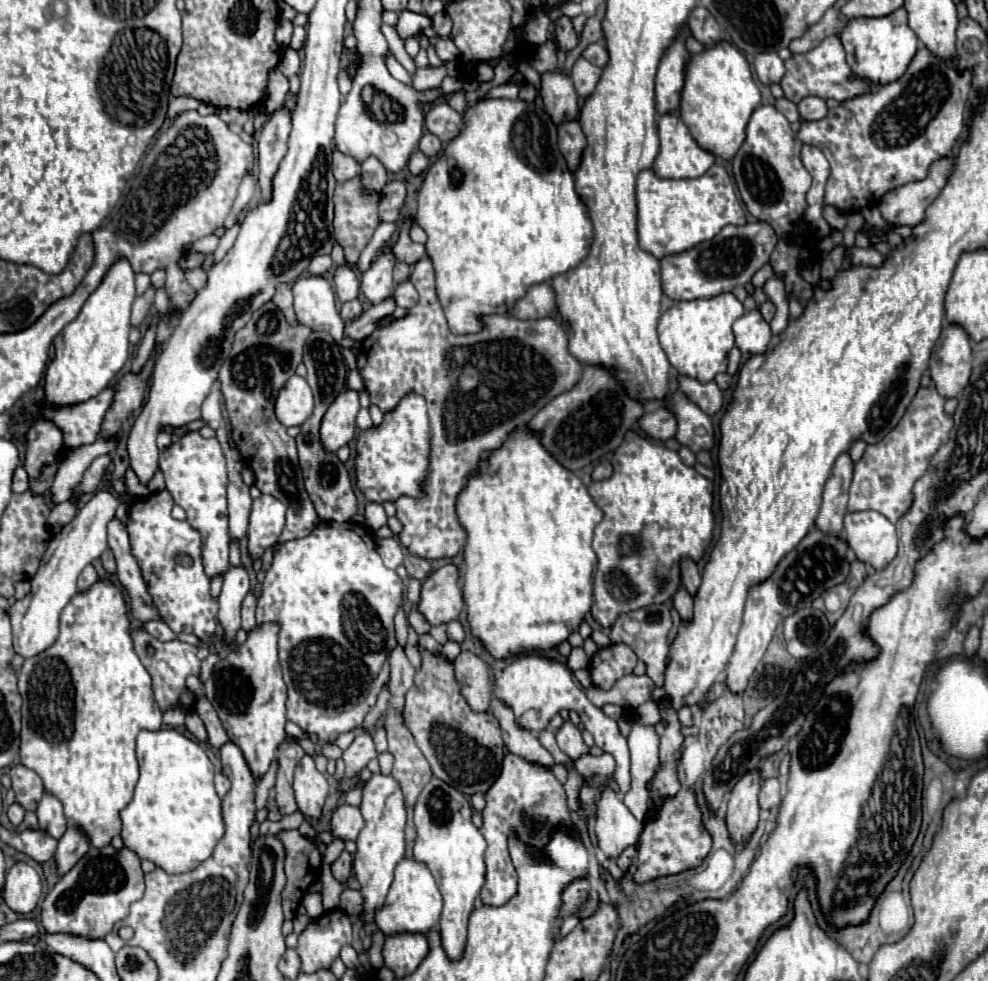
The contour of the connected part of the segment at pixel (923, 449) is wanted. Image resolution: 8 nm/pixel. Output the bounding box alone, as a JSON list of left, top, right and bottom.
[848,387,954,523]

